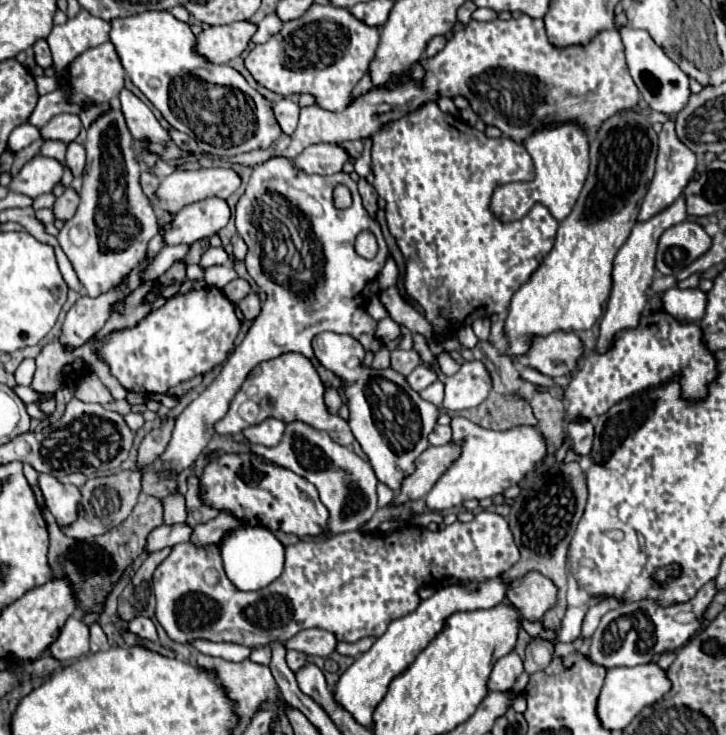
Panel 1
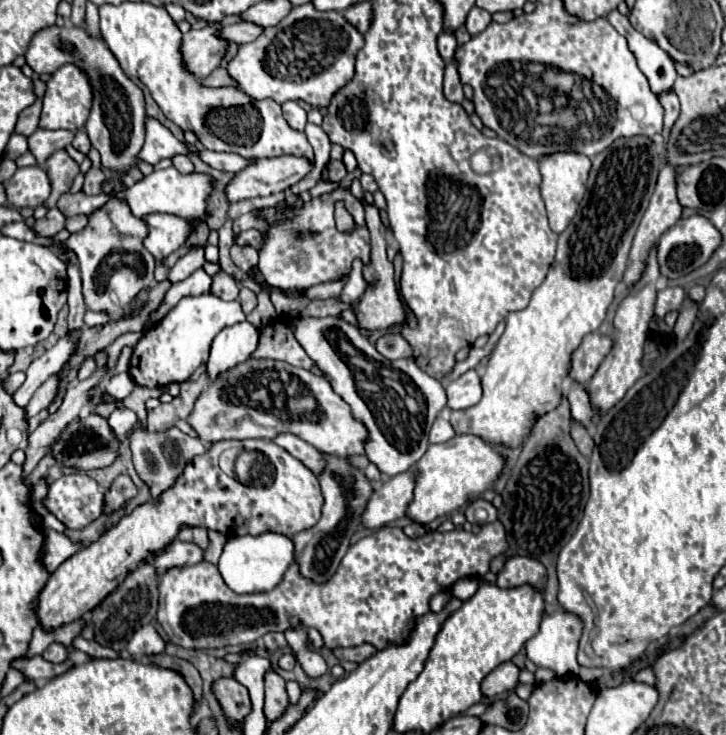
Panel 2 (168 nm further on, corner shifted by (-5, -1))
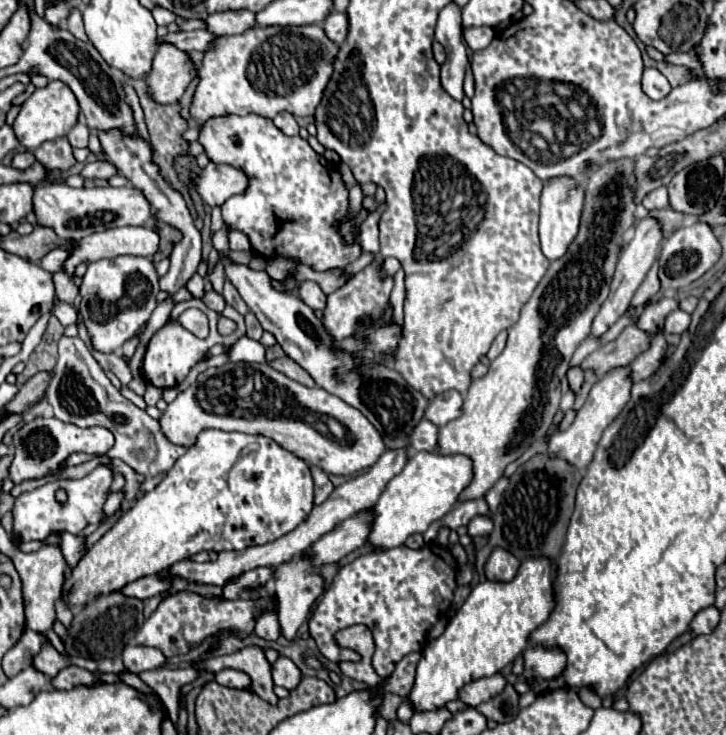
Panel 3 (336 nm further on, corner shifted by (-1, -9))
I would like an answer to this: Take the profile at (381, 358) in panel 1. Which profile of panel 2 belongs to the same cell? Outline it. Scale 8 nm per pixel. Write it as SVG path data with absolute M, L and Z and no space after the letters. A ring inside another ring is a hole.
M383 335L377 343L375 343L377 351L387 357L387 359L407 359L413 355L411 345L401 337L401 335Z

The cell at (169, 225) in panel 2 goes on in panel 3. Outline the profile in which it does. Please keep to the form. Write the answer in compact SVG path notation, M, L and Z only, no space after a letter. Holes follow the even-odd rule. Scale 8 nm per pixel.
M113 227L109 231L101 231L97 235L89 235L85 239L75 241L75 247L67 251L67 259L63 263L63 271L73 275L77 265L93 263L105 257L119 255L139 255L151 259L159 247L159 235L155 229L145 227Z

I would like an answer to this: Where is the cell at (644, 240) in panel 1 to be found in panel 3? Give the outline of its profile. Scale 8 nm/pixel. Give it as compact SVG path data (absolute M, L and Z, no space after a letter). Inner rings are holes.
M619 367L613 369L609 375L603 375L601 381L597 385L593 385L585 405L581 407L581 411L577 413L575 421L571 423L569 429L555 433L549 441L547 453L549 457L561 457L567 463L571 463L577 469L587 469L587 465L593 459L595 447L603 435L603 431L615 421L615 417L621 413L621 409L627 405L631 397L631 379L629 379L629 367Z

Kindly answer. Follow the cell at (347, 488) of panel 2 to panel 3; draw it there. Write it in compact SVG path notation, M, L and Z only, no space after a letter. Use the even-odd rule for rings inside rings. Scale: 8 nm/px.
M287 561L285 565L277 567L277 575L273 577L275 587L277 587L277 599L279 599L279 623L281 631L287 639L293 639L301 623L305 621L311 603L319 597L323 591L323 579L317 575L315 567L309 567L309 563L293 563Z

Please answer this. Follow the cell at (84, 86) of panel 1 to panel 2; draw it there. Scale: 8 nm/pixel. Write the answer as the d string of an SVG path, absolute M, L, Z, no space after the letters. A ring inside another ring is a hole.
M73 63L59 67L47 81L47 91L43 97L43 111L41 111L41 129L81 131L91 113L91 103L93 103L93 87L91 87L87 73Z

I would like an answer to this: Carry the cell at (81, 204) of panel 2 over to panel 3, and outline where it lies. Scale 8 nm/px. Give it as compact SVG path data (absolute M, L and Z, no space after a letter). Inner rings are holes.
M39 183L33 189L33 213L39 227L49 227L59 239L83 239L85 235L107 231L123 225L155 227L157 217L153 205L135 187L97 187L97 189L73 189L65 183Z

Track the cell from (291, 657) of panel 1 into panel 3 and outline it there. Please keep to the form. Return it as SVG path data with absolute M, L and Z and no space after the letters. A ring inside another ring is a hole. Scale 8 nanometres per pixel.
M279 657L275 663L273 663L273 683L275 685L281 685L285 689L295 689L301 681L301 671L299 667L289 659L289 657Z

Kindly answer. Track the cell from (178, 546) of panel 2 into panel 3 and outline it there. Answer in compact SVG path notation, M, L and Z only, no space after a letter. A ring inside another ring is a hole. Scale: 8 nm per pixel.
M149 575L149 577L141 577L141 579L135 579L131 583L127 583L121 593L125 597L135 597L135 599L147 599L147 597L153 597L165 589L169 589L171 583L161 583L161 579L157 579L157 575Z

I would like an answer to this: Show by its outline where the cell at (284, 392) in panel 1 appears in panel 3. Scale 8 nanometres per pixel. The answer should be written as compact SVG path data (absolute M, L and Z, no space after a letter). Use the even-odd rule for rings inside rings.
M239 361L239 363L225 363L221 367L205 369L203 373L199 373L193 385L181 391L177 399L171 401L165 411L161 411L159 427L161 433L173 445L181 447L191 447L203 429L269 435L271 439L277 439L277 443L281 443L285 449L305 459L309 465L323 469L327 475L343 475L343 477L369 469L385 453L385 443L381 433L369 423L369 419L359 409L347 405L345 401L327 393L321 387L307 389L301 383L289 379L287 375L271 369L267 363Z

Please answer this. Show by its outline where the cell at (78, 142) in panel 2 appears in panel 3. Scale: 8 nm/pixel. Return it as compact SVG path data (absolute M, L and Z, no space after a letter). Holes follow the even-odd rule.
M77 121L77 125L69 131L67 135L69 143L73 147L87 147L87 139L89 139L89 127L85 121Z

